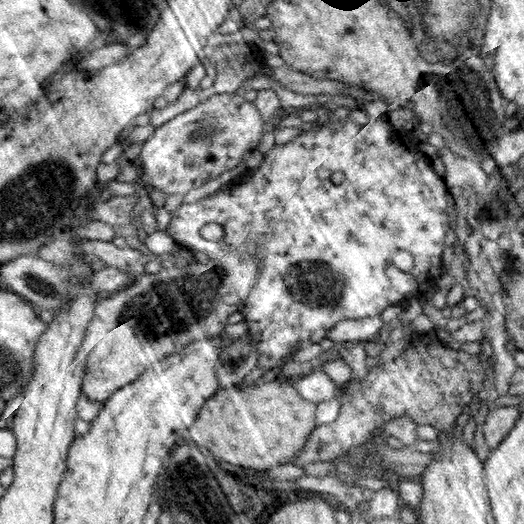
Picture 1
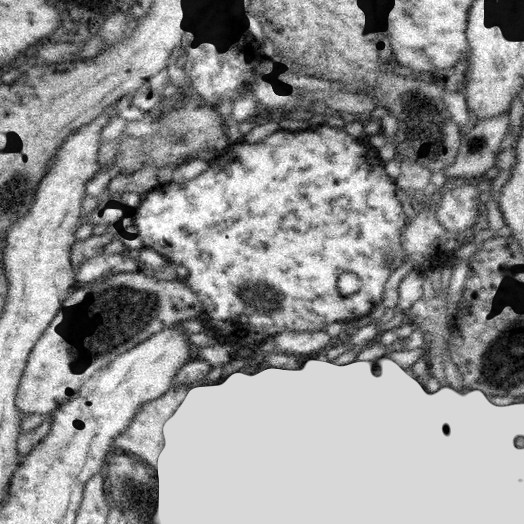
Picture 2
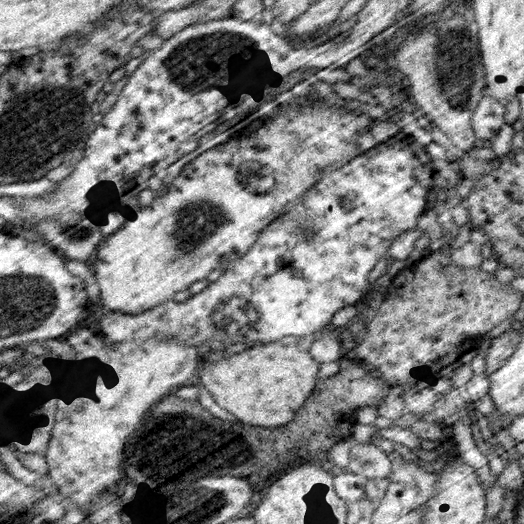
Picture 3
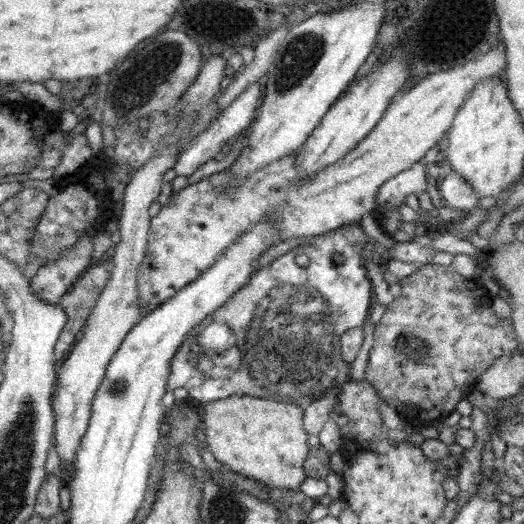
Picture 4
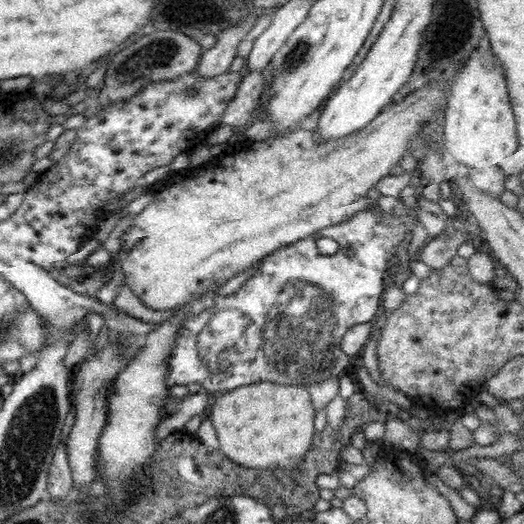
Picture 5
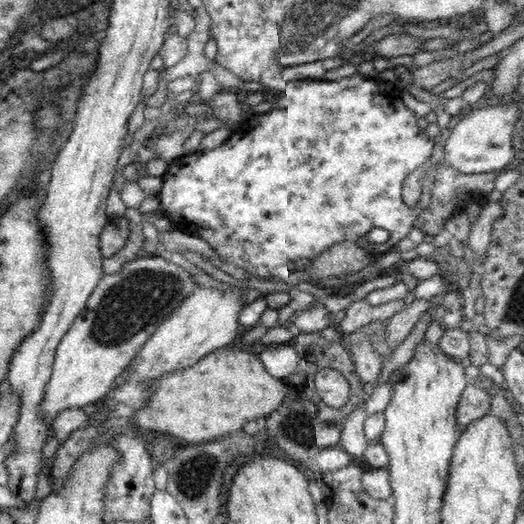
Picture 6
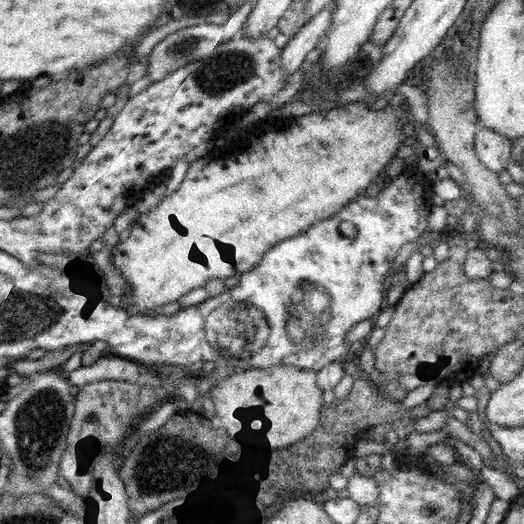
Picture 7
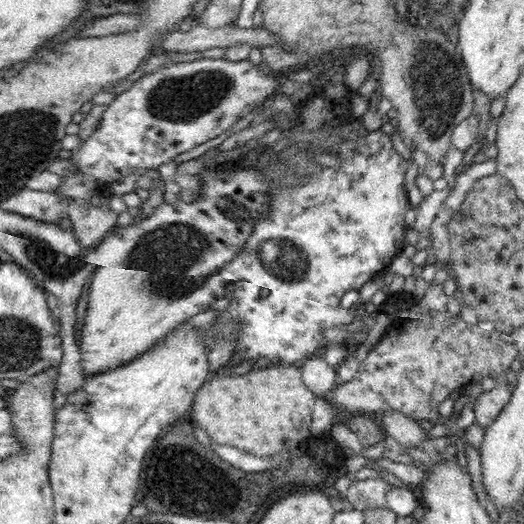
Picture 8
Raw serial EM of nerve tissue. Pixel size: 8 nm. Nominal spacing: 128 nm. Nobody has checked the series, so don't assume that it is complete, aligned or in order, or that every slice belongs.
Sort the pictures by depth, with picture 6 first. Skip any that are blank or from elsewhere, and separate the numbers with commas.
6, 2, 1, 8, 3, 7, 5, 4

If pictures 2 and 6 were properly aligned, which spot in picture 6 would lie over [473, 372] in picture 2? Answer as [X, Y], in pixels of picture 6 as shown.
[504, 309]

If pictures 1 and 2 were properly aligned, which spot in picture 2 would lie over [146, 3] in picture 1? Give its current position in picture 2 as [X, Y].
[127, 0]

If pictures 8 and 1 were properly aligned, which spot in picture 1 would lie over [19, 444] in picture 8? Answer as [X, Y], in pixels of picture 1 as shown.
[25, 471]

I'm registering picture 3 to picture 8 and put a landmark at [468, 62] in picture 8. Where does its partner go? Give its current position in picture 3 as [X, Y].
[486, 29]

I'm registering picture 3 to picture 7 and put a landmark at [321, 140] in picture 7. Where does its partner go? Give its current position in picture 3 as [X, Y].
[319, 117]

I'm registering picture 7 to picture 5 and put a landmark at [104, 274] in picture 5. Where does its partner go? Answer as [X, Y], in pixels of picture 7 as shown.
[109, 261]

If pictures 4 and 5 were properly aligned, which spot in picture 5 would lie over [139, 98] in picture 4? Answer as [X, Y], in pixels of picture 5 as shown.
[125, 98]

